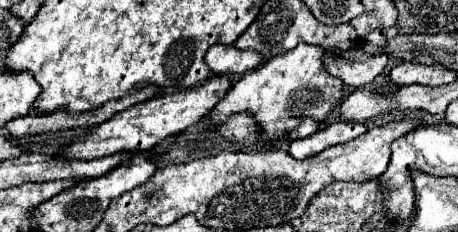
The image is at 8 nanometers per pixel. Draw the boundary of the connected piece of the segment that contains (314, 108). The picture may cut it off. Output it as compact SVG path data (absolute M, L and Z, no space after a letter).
M298 44L294 50L274 56L268 62L264 62L260 68L246 72L234 86L232 90L226 94L226 98L222 98L210 112L208 112L208 128L206 132L214 130L214 126L222 124L226 118L230 118L232 114L238 112L250 112L254 122L258 122L258 126L262 126L262 134L266 134L266 138L280 138L282 134L286 134L286 130L294 130L296 122L284 122L290 118L314 118L316 122L326 122L330 112L342 102L342 82L334 76L330 76L324 70L322 64L322 56L324 50L318 46L310 46L310 44Z

